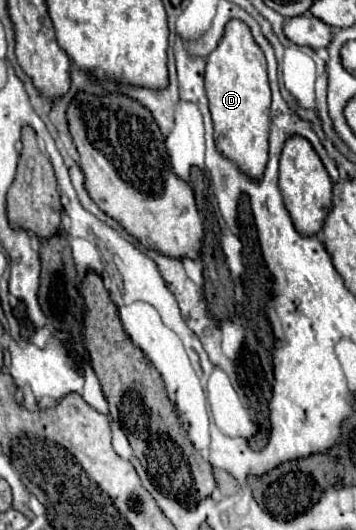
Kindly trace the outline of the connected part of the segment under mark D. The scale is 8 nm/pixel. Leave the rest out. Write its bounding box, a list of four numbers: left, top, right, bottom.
[205,19,271,179]

